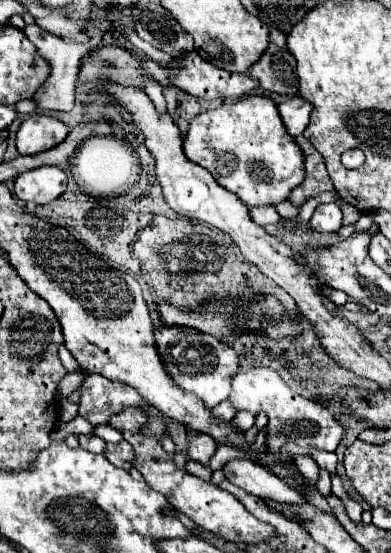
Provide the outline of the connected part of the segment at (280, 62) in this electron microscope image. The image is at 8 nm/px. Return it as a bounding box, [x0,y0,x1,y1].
[250,42,298,94]

